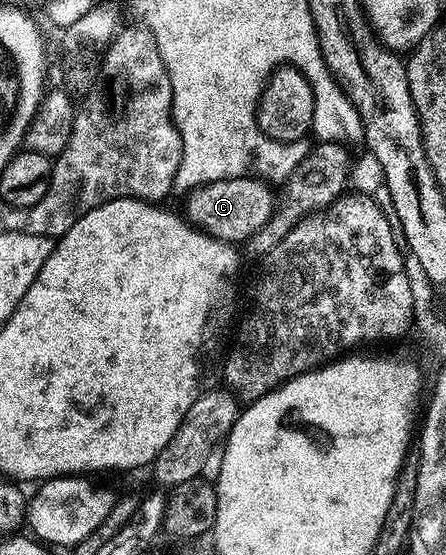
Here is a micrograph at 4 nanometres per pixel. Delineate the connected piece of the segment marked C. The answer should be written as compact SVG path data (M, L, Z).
M254 175L224 178L222 181L213 181L201 185L198 189L189 190L185 194L185 216L211 237L229 239L234 243L260 232L274 213L274 193L265 185L267 183L265 180L252 176Z

